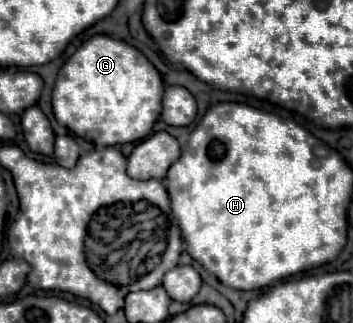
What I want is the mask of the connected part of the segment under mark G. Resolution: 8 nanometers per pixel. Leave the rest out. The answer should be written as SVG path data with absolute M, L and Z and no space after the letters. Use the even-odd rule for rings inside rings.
M95 35L59 69L53 87L55 119L95 145L123 145L143 139L161 113L163 81L147 57L125 41Z

